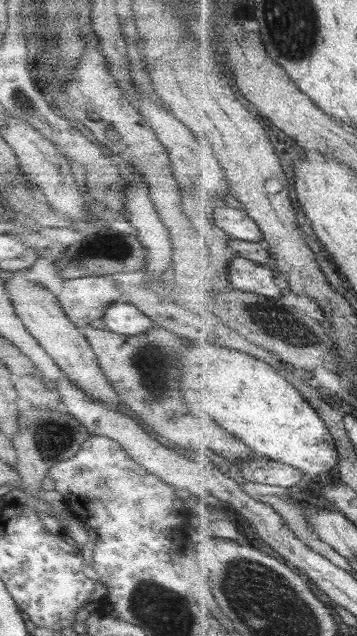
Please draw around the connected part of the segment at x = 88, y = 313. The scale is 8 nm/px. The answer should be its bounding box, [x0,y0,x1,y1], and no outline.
[56,275,121,327]

